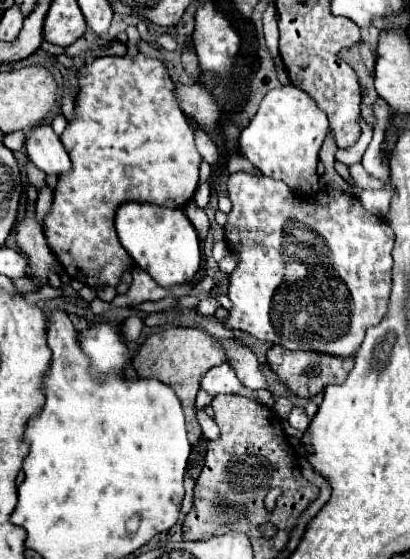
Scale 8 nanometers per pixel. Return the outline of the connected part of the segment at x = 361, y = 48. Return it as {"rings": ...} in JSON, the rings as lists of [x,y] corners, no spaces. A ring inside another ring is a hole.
{"rings":[[[361,43],[355,45],[351,49],[347,49],[347,63],[355,69],[359,83],[361,83],[361,93],[363,93],[363,101],[361,101],[361,115],[365,119],[365,123],[369,127],[375,127],[377,119],[375,119],[375,101],[379,99],[375,87],[373,87],[373,67],[375,67],[375,55],[371,53],[371,49]]]}

